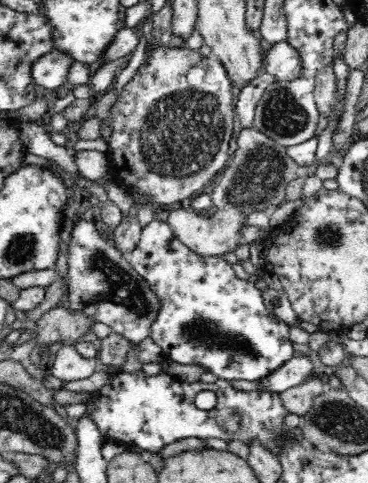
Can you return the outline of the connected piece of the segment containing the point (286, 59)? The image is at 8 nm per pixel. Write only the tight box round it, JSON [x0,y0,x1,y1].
[261,40,301,80]

